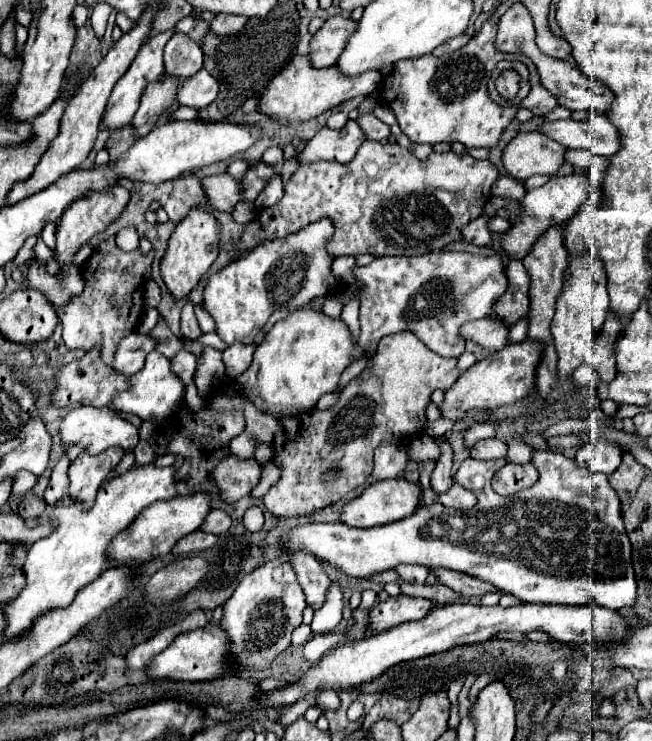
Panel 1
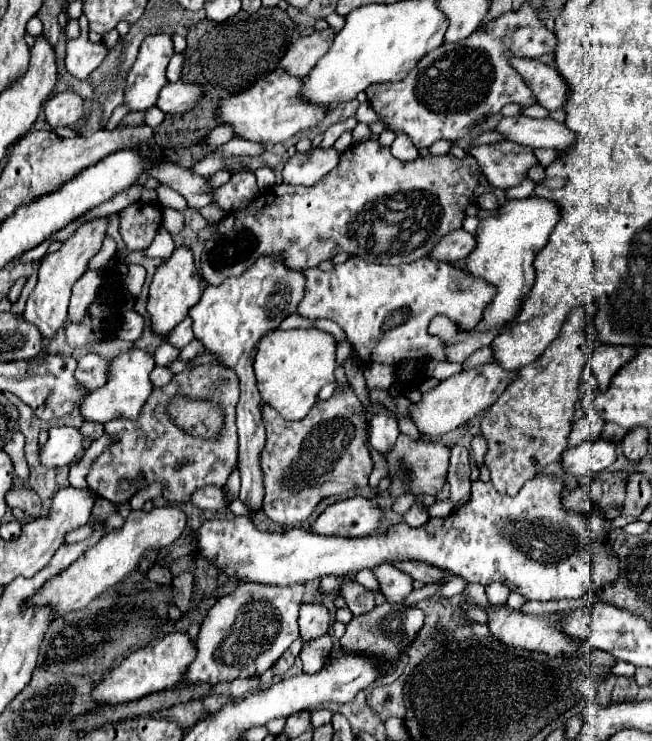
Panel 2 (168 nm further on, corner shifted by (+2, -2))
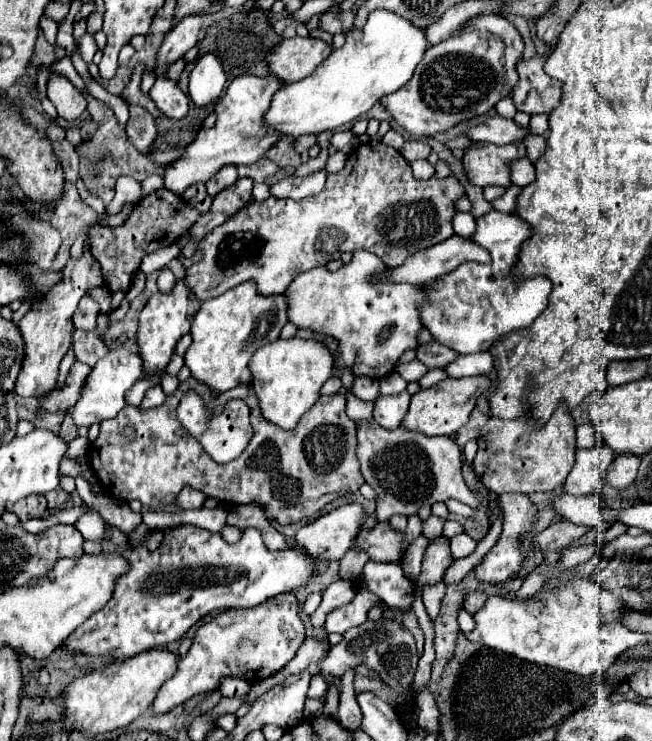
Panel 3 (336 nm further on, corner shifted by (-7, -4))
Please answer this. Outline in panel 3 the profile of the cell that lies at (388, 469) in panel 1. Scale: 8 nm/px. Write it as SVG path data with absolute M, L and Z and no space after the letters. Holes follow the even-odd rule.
M407 391L399 393L399 395L391 395L391 397L383 397L379 395L375 399L375 411L373 411L373 419L387 431L395 431L401 427L401 421L407 413L409 407L409 399L411 395Z

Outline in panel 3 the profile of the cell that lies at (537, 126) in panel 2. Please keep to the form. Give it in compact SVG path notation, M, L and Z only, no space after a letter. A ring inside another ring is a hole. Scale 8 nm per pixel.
M491 117L487 123L477 125L467 131L467 137L471 137L477 143L495 143L495 145L509 145L509 143L525 143L527 137L531 137L531 127L521 127L513 119L505 117Z

